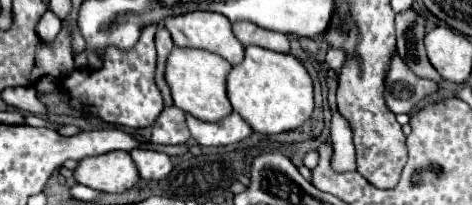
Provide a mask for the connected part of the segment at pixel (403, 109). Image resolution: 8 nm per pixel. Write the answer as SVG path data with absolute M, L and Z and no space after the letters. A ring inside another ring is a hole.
M394 51L390 59L390 67L384 79L384 99L392 113L412 113L416 109L416 103L424 101L426 95L430 95L436 89L436 83L430 79L422 79L406 67L402 57Z

